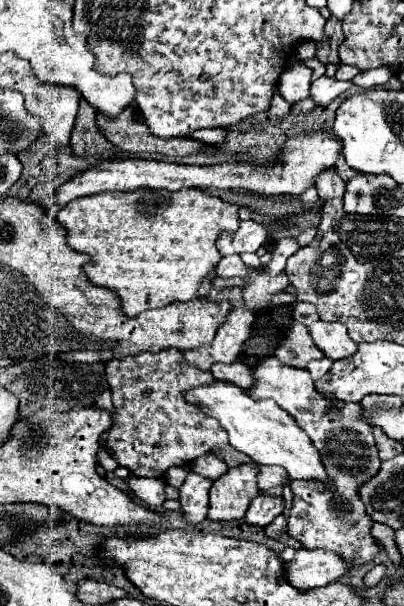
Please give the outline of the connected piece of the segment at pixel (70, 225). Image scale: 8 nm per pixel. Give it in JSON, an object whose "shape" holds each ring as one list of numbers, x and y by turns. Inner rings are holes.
{"shape":[[138,188,132,192,102,192,76,198,58,212,58,222,68,230,68,244,78,252,92,256,92,262,84,266,88,280,96,286,114,290,122,298,124,314,138,316,150,308,164,308,172,302,188,302,196,298,202,280,222,258,216,240,220,234,232,234,240,228,242,220,238,214,240,206,210,196,198,188,182,192]]}

